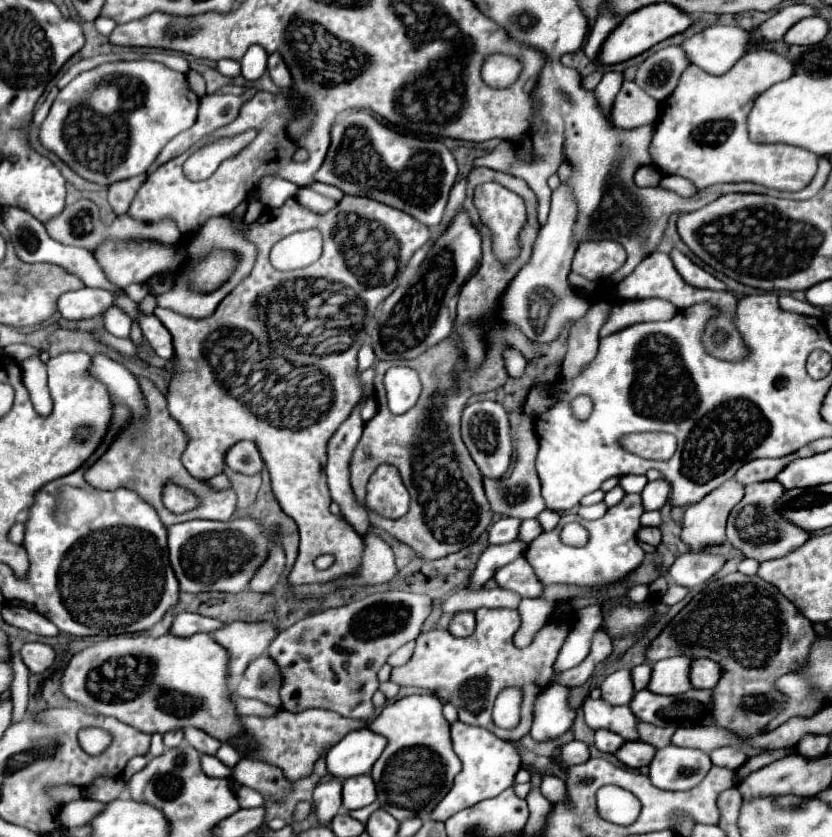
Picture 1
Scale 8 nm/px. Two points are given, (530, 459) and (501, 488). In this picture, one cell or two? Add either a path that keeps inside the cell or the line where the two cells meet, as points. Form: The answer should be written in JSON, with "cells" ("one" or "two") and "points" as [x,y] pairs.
{"cells":"one","points":[[509,482]]}

